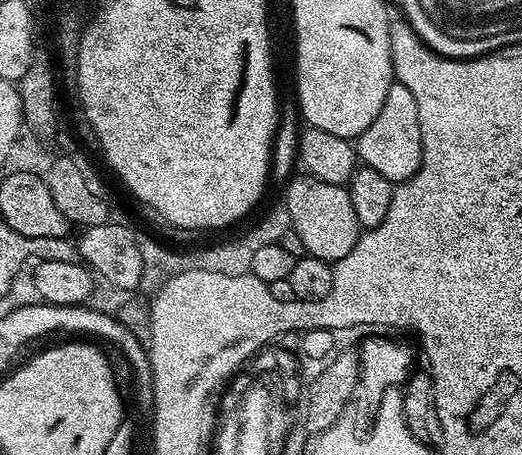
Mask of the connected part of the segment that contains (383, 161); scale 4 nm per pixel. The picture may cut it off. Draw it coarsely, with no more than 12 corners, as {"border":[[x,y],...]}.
{"border":[[393,81],[355,148],[400,184],[424,155],[418,104]]}

